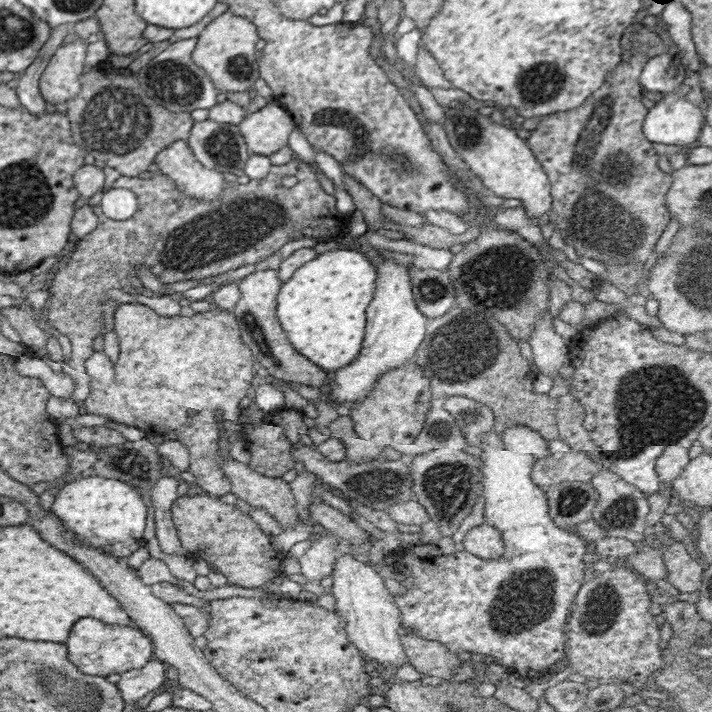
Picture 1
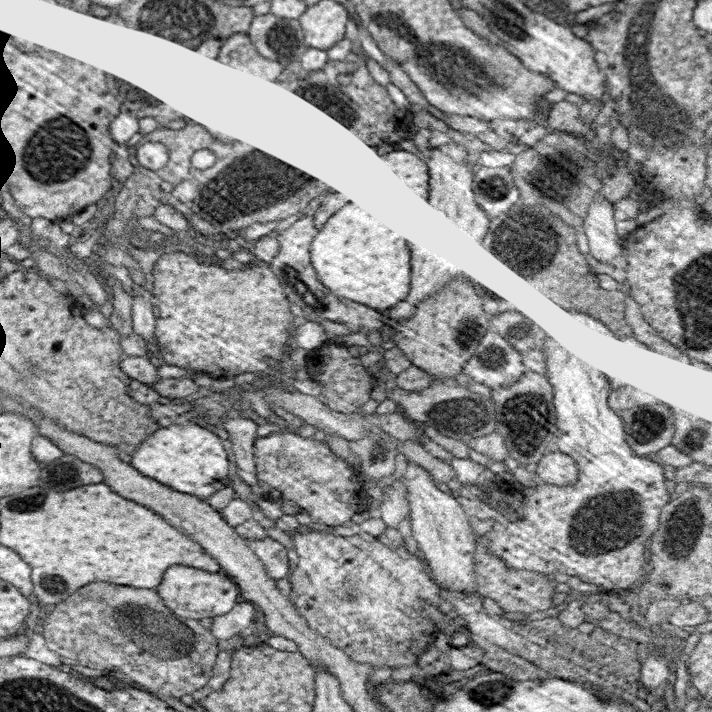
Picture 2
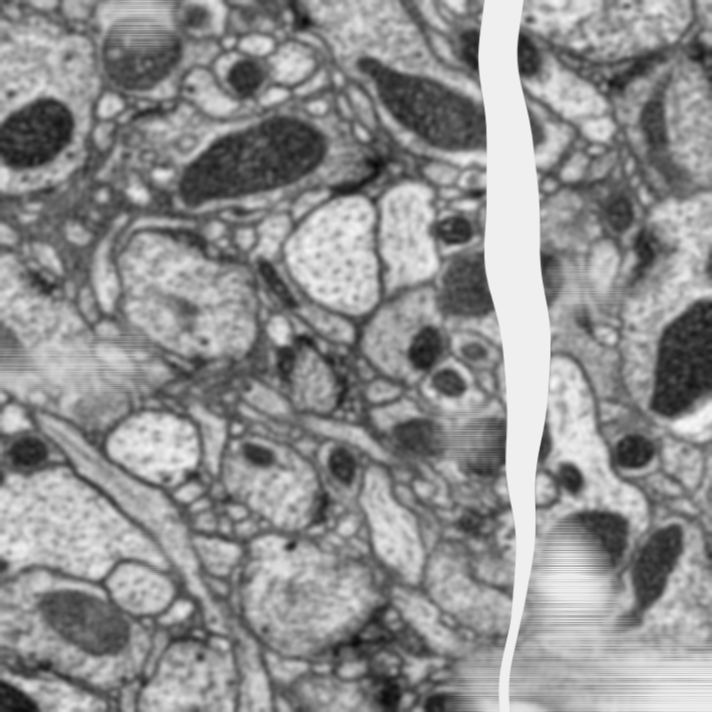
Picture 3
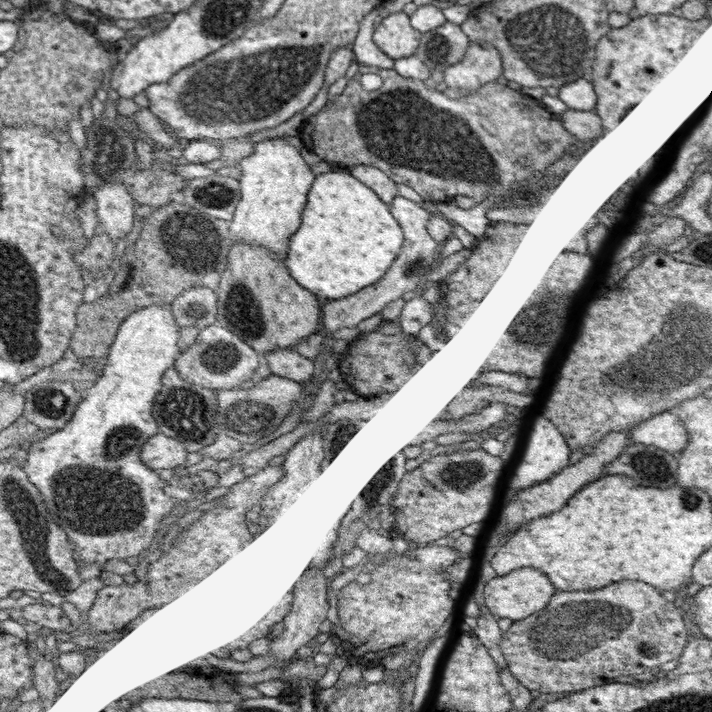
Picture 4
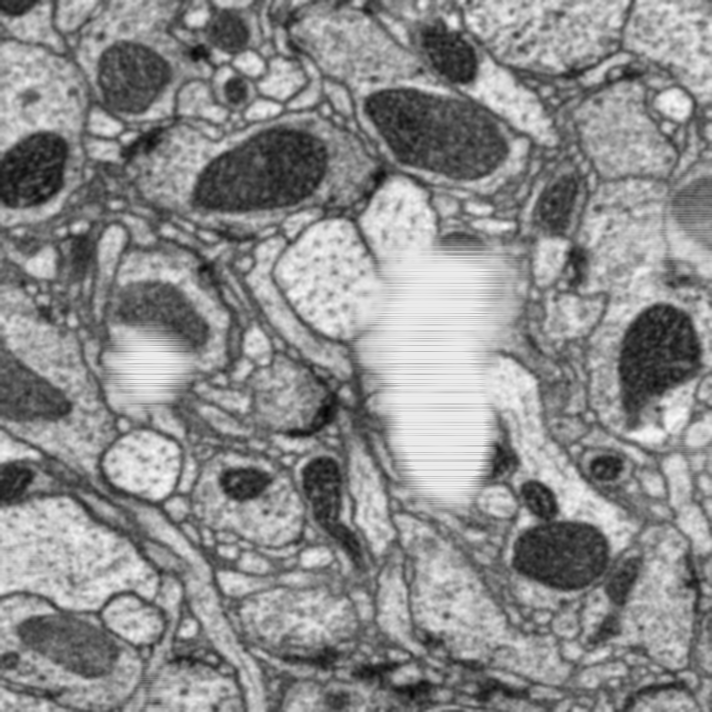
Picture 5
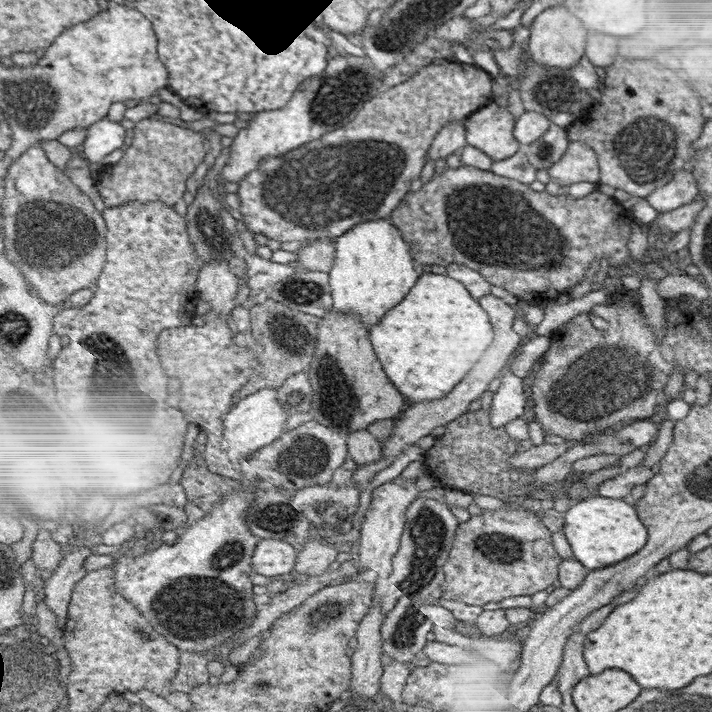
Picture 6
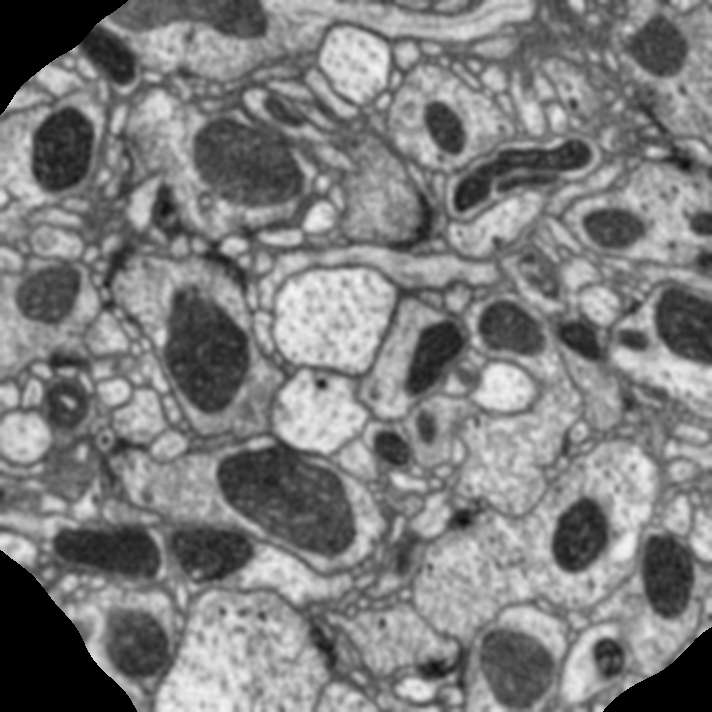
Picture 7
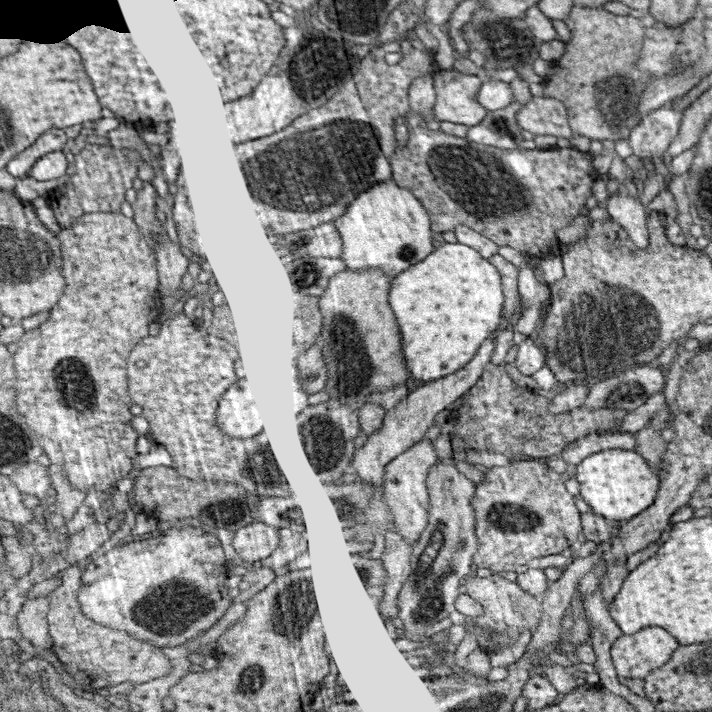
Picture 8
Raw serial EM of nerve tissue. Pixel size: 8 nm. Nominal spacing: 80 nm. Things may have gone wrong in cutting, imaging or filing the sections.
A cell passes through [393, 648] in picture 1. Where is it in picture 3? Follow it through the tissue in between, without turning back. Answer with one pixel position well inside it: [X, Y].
[395, 535]

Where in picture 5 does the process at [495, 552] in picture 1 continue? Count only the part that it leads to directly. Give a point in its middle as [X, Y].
[495, 500]

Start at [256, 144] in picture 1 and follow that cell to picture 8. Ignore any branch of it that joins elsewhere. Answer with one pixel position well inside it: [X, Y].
[456, 103]

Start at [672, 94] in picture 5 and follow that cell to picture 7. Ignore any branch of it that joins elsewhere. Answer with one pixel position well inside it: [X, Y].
[411, 687]

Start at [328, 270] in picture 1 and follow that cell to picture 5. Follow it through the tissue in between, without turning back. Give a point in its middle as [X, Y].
[325, 277]

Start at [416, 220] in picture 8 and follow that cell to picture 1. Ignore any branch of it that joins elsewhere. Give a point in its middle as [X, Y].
[394, 325]

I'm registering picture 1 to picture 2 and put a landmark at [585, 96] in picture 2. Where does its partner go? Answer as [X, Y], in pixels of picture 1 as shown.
[529, 202]

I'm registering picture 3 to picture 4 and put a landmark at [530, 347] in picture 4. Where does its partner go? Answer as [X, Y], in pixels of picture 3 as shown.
[187, 328]

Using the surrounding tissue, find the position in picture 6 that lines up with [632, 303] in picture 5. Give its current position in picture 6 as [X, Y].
[129, 336]

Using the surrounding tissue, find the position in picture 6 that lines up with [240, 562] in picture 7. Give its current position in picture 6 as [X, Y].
[321, 104]

